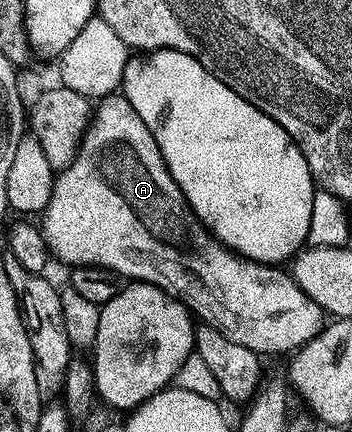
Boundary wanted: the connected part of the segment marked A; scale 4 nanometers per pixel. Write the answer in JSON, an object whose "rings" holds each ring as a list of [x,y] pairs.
{"rings":[[[121,92],[106,95],[93,107],[90,127],[86,130],[82,143],[78,146],[78,151],[72,160],[72,164],[68,164],[68,168],[61,170],[55,177],[52,196],[48,200],[41,218],[42,235],[46,238],[51,255],[57,261],[59,258],[60,261],[67,262],[67,267],[70,268],[76,266],[103,266],[123,279],[147,282],[153,286],[158,286],[166,294],[171,294],[178,301],[183,302],[187,310],[199,323],[216,328],[216,332],[228,336],[228,340],[233,340],[236,344],[244,344],[244,348],[252,348],[252,352],[256,352],[260,356],[286,353],[286,355],[289,355],[304,344],[311,342],[324,328],[324,321],[322,322],[324,311],[320,304],[316,304],[316,300],[309,298],[294,283],[293,277],[287,271],[285,274],[282,268],[274,264],[251,262],[250,259],[242,257],[241,254],[236,254],[234,251],[229,250],[219,238],[214,237],[206,229],[206,225],[192,212],[184,192],[180,192],[180,184],[176,184],[176,180],[172,180],[172,172],[168,172],[168,164],[164,164],[164,156],[160,156],[160,144],[156,144],[156,136],[152,136],[152,132],[148,132],[148,124],[144,124],[144,120],[140,120],[139,114],[136,113],[136,108],[132,108],[132,104],[128,104],[125,94]]]}

